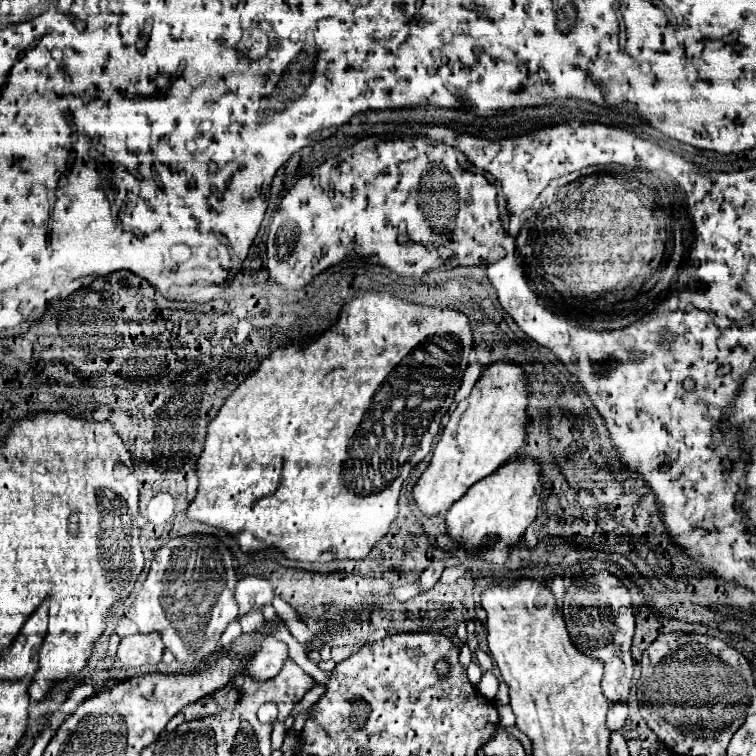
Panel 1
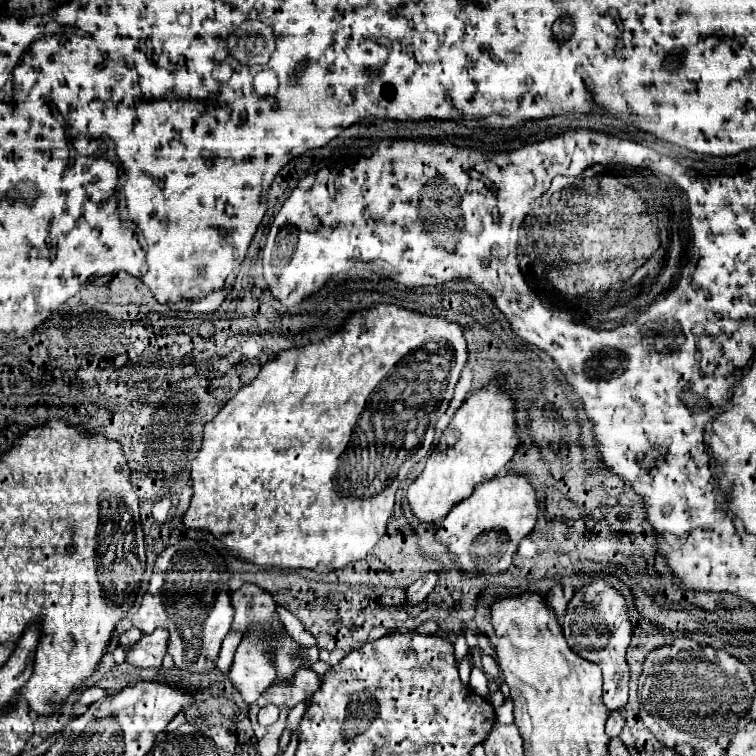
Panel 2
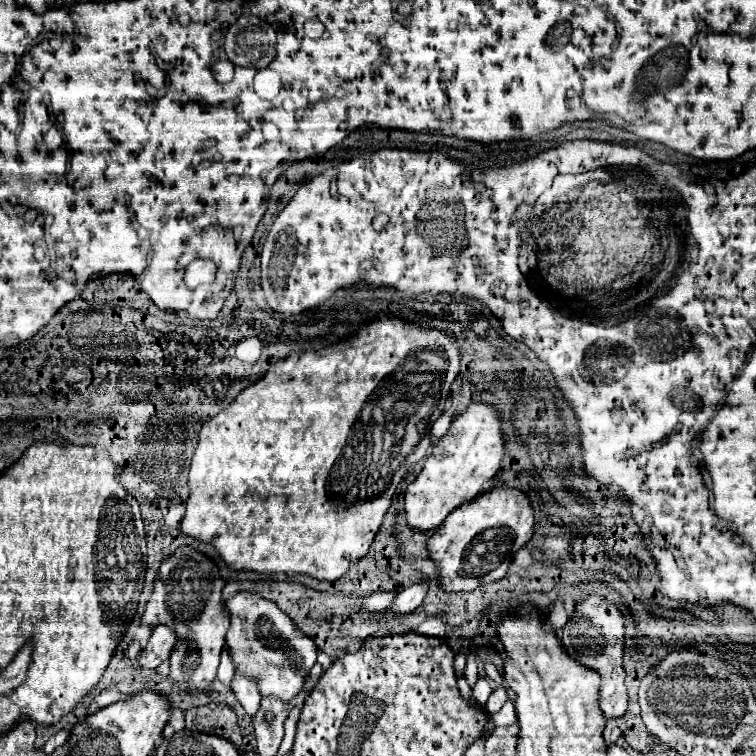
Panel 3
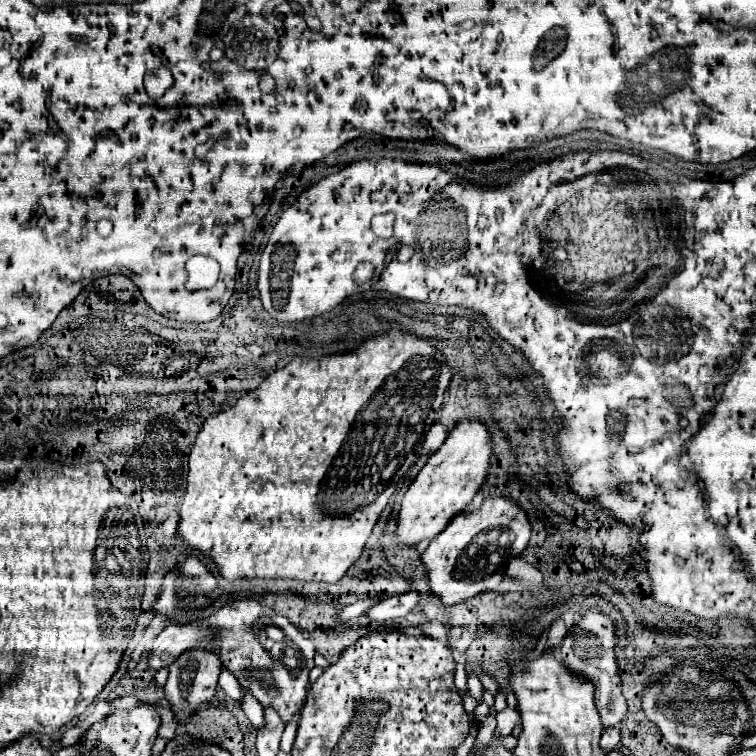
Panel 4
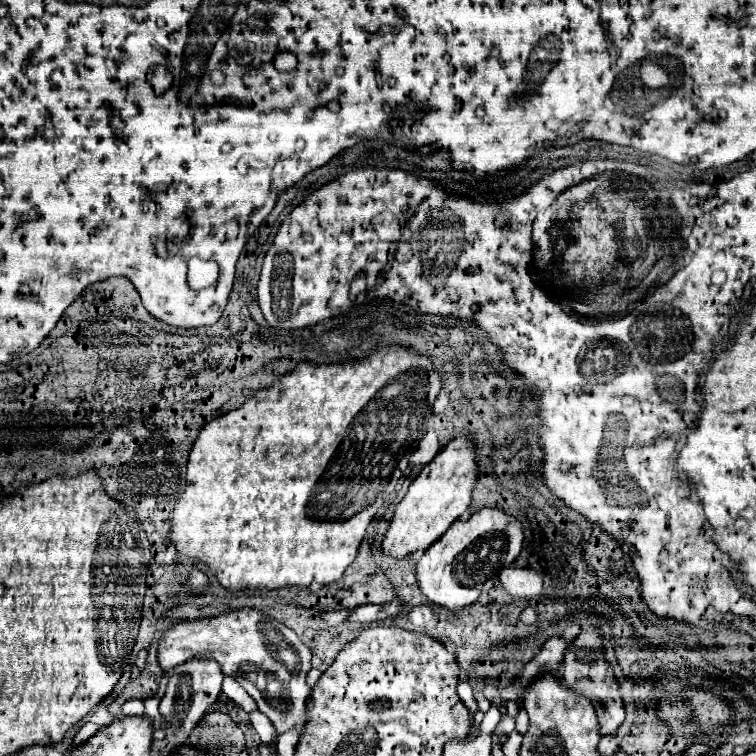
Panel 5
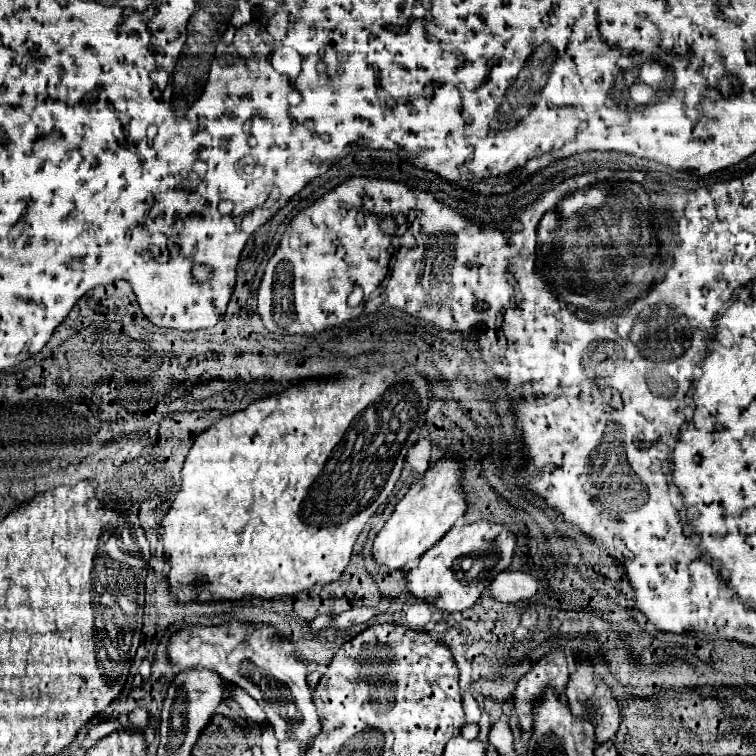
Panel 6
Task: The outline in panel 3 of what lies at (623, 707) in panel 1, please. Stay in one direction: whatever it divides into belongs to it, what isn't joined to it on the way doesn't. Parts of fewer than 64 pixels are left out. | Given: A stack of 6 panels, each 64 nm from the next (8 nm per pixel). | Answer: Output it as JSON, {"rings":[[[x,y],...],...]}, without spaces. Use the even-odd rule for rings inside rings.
{"rings":[[[618,718],[608,720],[608,722],[606,722],[606,730],[604,730],[604,740],[606,740],[608,744],[612,744],[612,742],[616,742],[620,736],[622,736],[620,720],[618,720]]]}

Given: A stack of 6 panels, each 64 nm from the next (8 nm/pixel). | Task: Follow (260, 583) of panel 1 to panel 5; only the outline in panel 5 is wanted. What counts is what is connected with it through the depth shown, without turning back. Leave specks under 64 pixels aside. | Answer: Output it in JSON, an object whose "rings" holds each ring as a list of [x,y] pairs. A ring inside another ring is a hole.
{"rings":[[[226,610],[214,618],[182,620],[166,630],[158,644],[160,668],[170,670],[190,658],[218,660],[222,672],[232,676],[256,700],[258,708],[272,720],[280,734],[292,726],[304,726],[304,708],[310,692],[306,674],[312,668],[312,648],[306,646],[292,628],[286,628],[264,610]]]}

